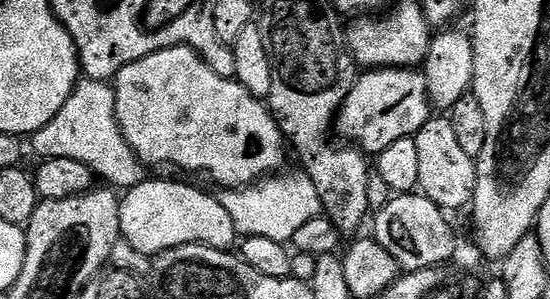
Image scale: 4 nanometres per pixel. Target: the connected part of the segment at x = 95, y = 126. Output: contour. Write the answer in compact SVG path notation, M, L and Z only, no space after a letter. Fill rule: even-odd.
M80 79L65 106L61 106L57 118L34 132L30 143L35 147L39 158L73 158L73 162L81 162L91 169L98 179L99 176L103 179L100 181L106 182L115 190L132 188L145 179L145 166L137 158L129 142L125 142L119 129L115 117L114 87L102 80Z

